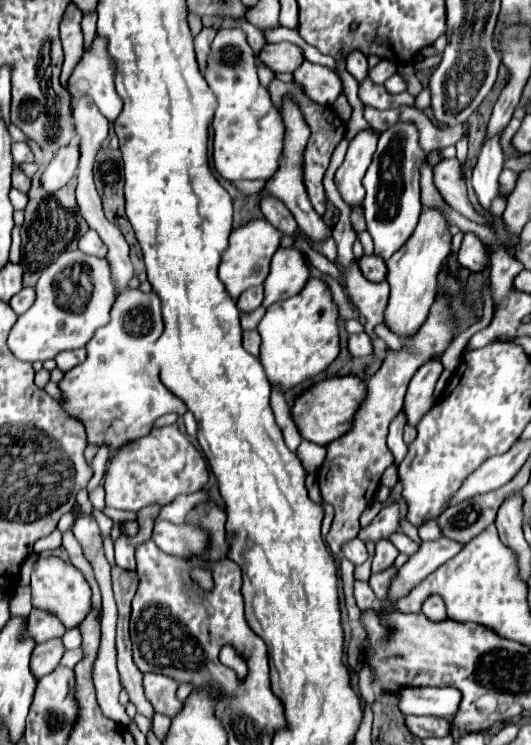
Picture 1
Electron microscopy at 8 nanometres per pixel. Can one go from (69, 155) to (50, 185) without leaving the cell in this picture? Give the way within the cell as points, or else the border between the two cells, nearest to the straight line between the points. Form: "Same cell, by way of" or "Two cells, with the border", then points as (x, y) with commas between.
Same cell, by way of (61, 170)

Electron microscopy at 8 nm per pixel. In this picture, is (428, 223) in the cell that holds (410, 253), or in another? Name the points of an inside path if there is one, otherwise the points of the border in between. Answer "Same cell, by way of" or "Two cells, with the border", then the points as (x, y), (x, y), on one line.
Same cell, by way of (423, 238)

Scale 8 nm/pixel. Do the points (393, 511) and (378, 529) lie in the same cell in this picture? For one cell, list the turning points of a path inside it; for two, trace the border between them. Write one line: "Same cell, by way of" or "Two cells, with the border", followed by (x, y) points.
Same cell, by way of (380, 526)

